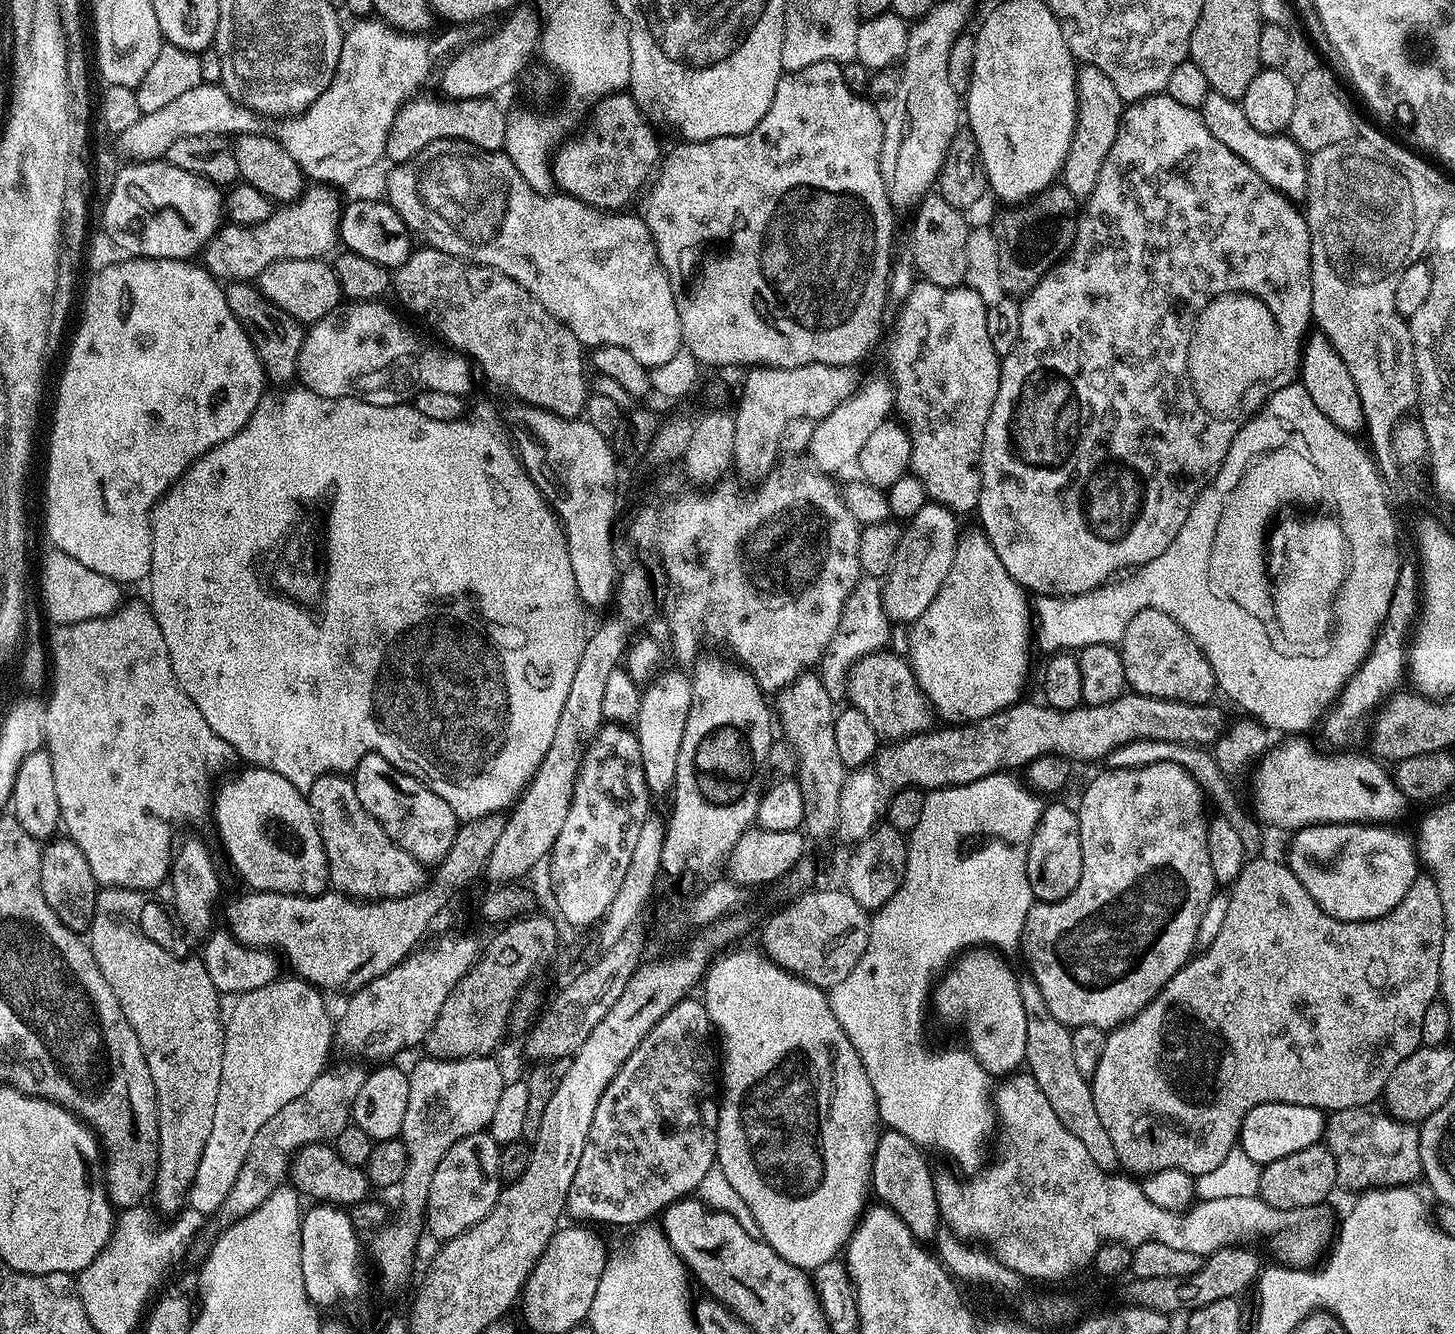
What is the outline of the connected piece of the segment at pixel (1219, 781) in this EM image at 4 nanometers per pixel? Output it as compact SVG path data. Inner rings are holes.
M1136 740L1126 747L1117 748L1106 758L1107 765L1112 768L1138 768L1142 765L1150 765L1160 761L1174 762L1191 774L1201 791L1209 798L1209 801L1217 804L1219 815L1226 817L1234 830L1237 831L1247 859L1255 859L1261 855L1263 851L1261 823L1250 812L1248 814L1240 796L1241 786L1236 782L1230 782L1231 777L1221 770L1215 755L1209 749L1182 743Z

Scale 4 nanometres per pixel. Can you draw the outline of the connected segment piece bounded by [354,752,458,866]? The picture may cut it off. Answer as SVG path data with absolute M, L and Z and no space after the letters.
M376 752L366 754L354 769L358 802L386 830L386 834L402 850L425 866L439 865L456 837L458 821L454 810L422 782L400 772Z

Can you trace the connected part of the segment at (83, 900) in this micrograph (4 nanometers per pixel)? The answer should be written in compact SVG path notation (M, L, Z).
M52 838L41 847L40 885L47 905L54 910L59 920L72 932L87 933L93 920L98 885L94 878L94 870L90 870L90 862L86 862L86 854L78 850L74 841Z

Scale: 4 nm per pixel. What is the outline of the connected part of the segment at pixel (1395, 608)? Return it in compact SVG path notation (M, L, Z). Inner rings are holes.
M1408 566L1401 567L1396 589L1390 598L1388 619L1381 624L1380 632L1376 635L1376 640L1372 644L1372 649L1368 652L1368 657L1360 664L1358 671L1348 679L1347 686L1340 692L1334 707L1331 709L1330 717L1332 716L1333 722L1338 727L1344 728L1351 720L1362 719L1372 707L1375 709L1381 702L1387 701L1399 689L1396 687L1399 686L1400 679L1403 676L1405 679L1406 637L1409 635L1410 625L1418 612L1417 588L1417 569L1415 572L1414 569L1408 568ZM1408 623L1410 623L1409 628ZM1404 635L1406 635L1405 640Z

